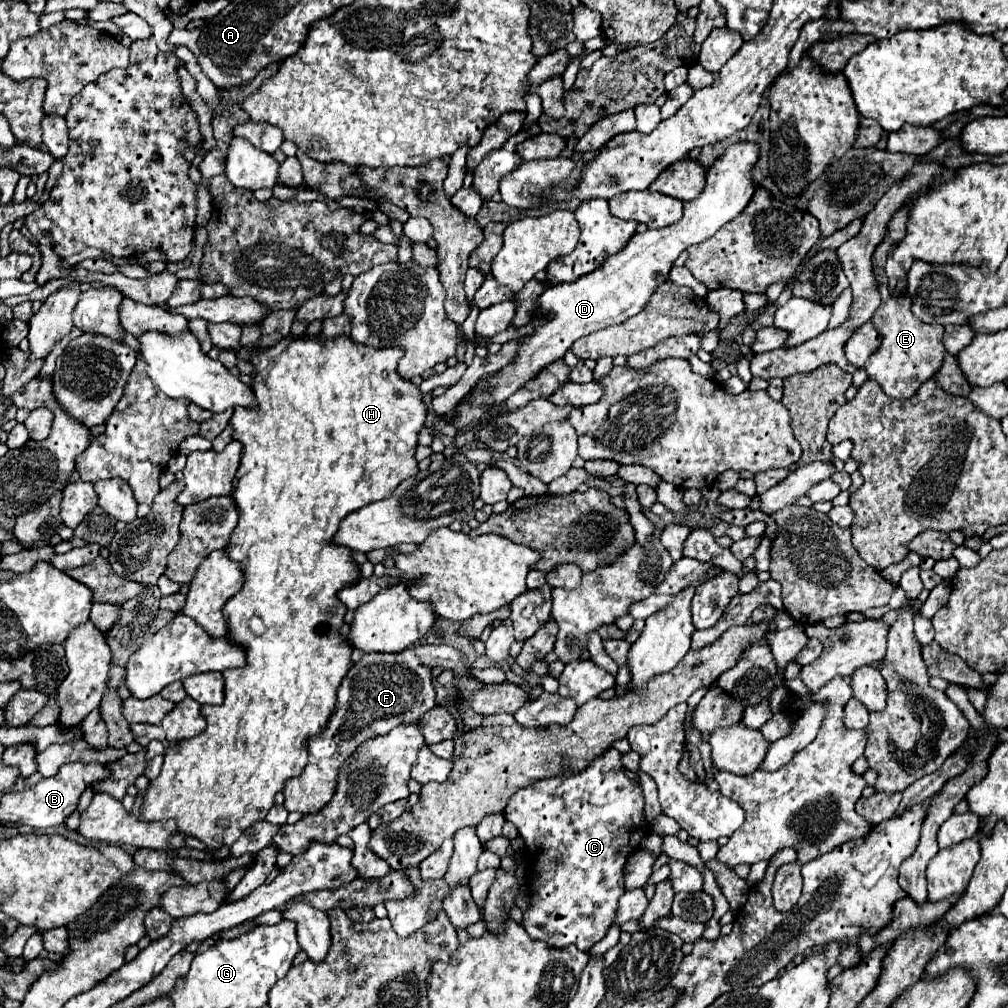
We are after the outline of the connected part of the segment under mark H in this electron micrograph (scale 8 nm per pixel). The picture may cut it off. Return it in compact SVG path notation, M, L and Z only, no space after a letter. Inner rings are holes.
M288 334L278 344L252 354L250 362L252 362L256 374L254 374L254 380L252 380L250 386L254 390L254 396L258 396L258 410L234 410L234 416L230 420L230 424L234 428L234 440L242 442L244 450L242 450L242 464L236 472L236 488L234 488L234 500L236 500L236 506L238 506L240 520L238 520L238 526L232 532L230 544L226 548L228 556L244 566L246 582L244 582L244 588L236 596L232 596L224 606L224 618L230 626L228 628L230 638L246 648L246 666L238 668L238 670L226 670L224 672L224 680L226 680L224 704L214 706L214 708L202 706L202 716L208 722L206 730L198 736L192 736L188 740L180 740L180 742L168 746L168 750L164 754L162 772L156 780L150 782L150 786L148 786L148 790L142 798L142 806L140 806L140 818L142 820L174 818L178 834L194 836L200 842L204 842L208 848L214 848L214 850L218 850L222 846L230 848L246 828L250 828L258 820L266 820L270 806L274 806L274 796L284 790L284 782L302 774L302 770L308 762L308 750L306 750L308 744L306 742L312 736L318 736L318 734L324 732L326 722L328 722L328 718L330 718L330 714L336 706L336 690L338 690L342 678L346 676L346 672L350 670L352 650L350 650L348 642L340 636L340 626L344 624L346 606L342 606L336 592L342 590L344 586L354 584L360 578L360 572L358 572L358 564L352 562L352 556L350 556L352 552L348 548L334 546L332 538L338 532L340 520L346 518L350 512L354 512L354 510L358 510L358 508L362 508L362 506L366 506L374 500L388 498L402 480L414 478L418 474L418 462L414 458L414 452L416 452L416 446L418 446L418 430L424 426L426 406L422 402L422 394L420 394L418 386L400 378L400 374L396 370L400 358L402 358L402 350L398 350L398 348L362 346L362 344L352 342L350 338L322 338L322 334L318 334L316 338L306 336L306 334L300 336L300 338Z

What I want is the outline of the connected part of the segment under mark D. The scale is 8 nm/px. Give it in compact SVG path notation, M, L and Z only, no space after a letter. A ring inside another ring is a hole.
M736 142L728 146L726 152L708 168L706 186L700 196L684 202L684 216L676 224L634 234L634 238L630 238L618 254L608 256L598 270L578 278L576 282L550 286L544 294L540 294L532 310L534 334L520 338L520 346L512 362L484 382L484 386L490 388L486 406L500 404L510 398L540 370L560 360L578 338L612 324L622 324L626 318L636 316L646 306L658 284L668 280L668 272L682 250L708 240L746 208L754 194L752 172L758 162L758 154L760 146L754 142Z

